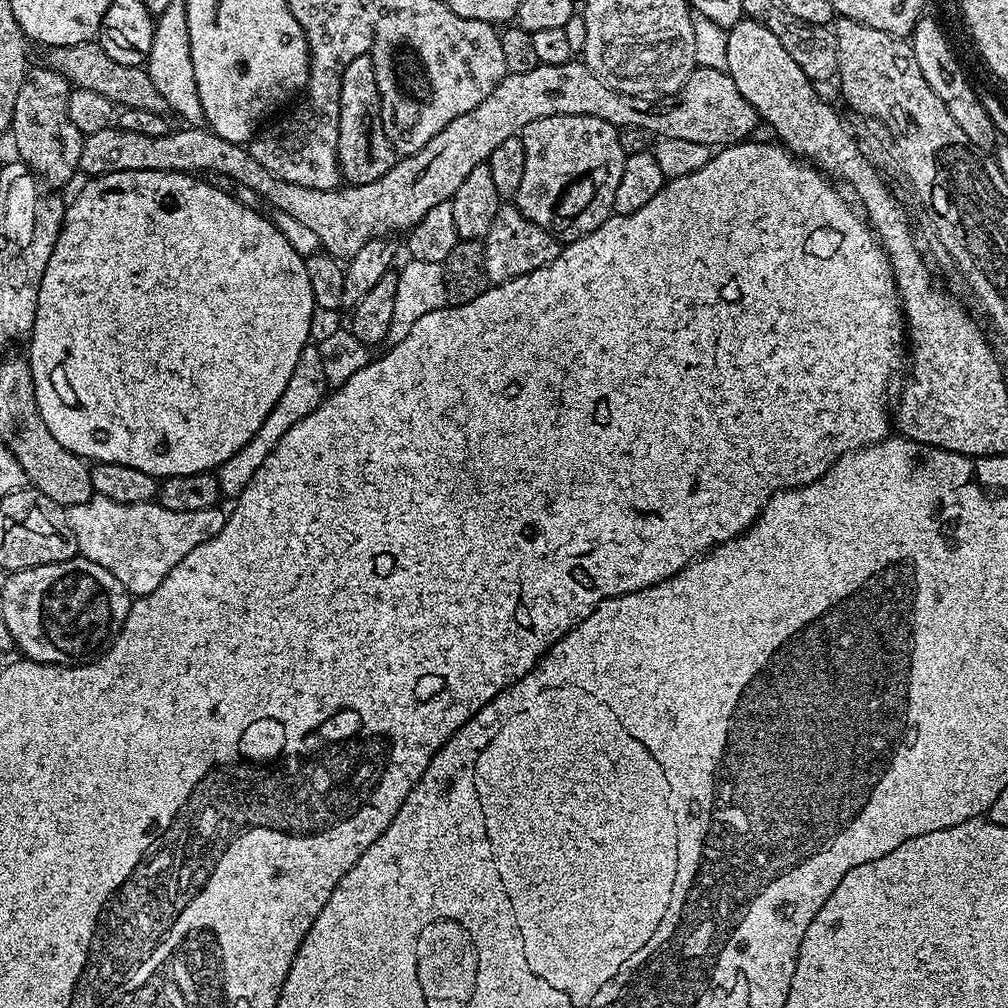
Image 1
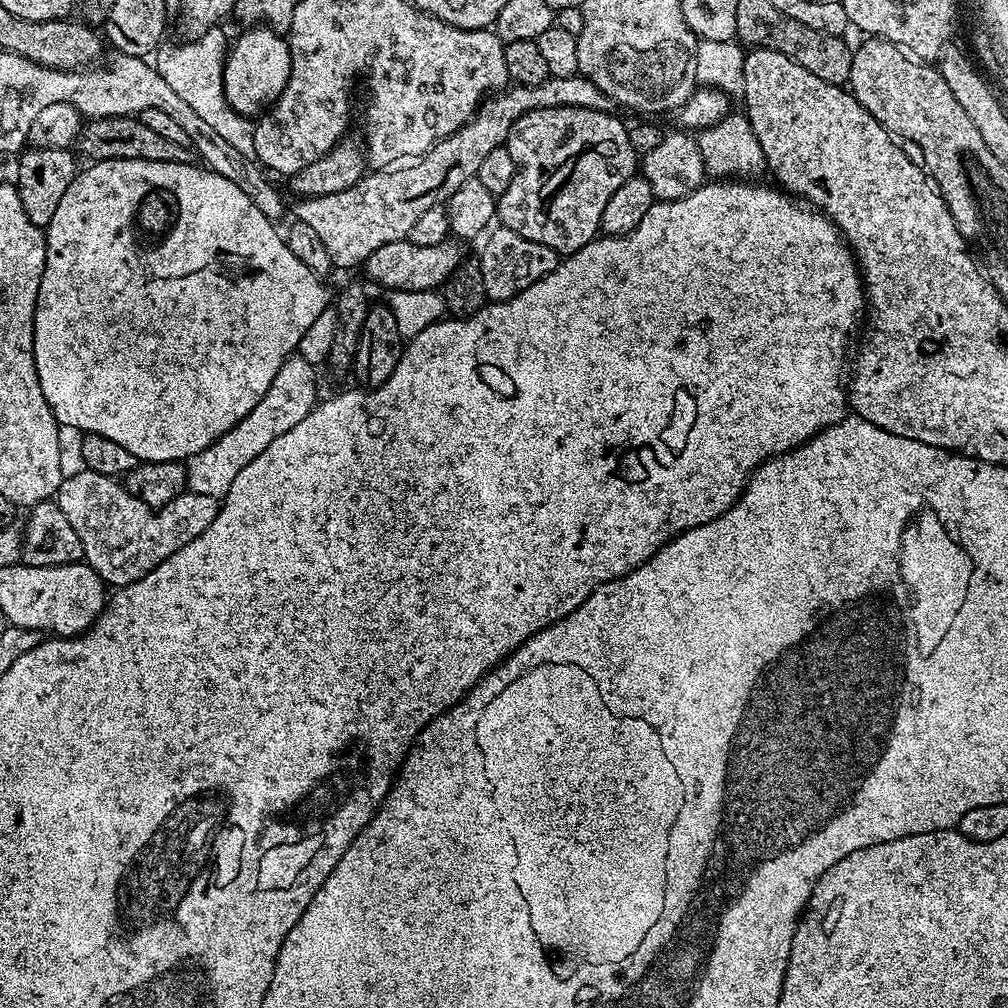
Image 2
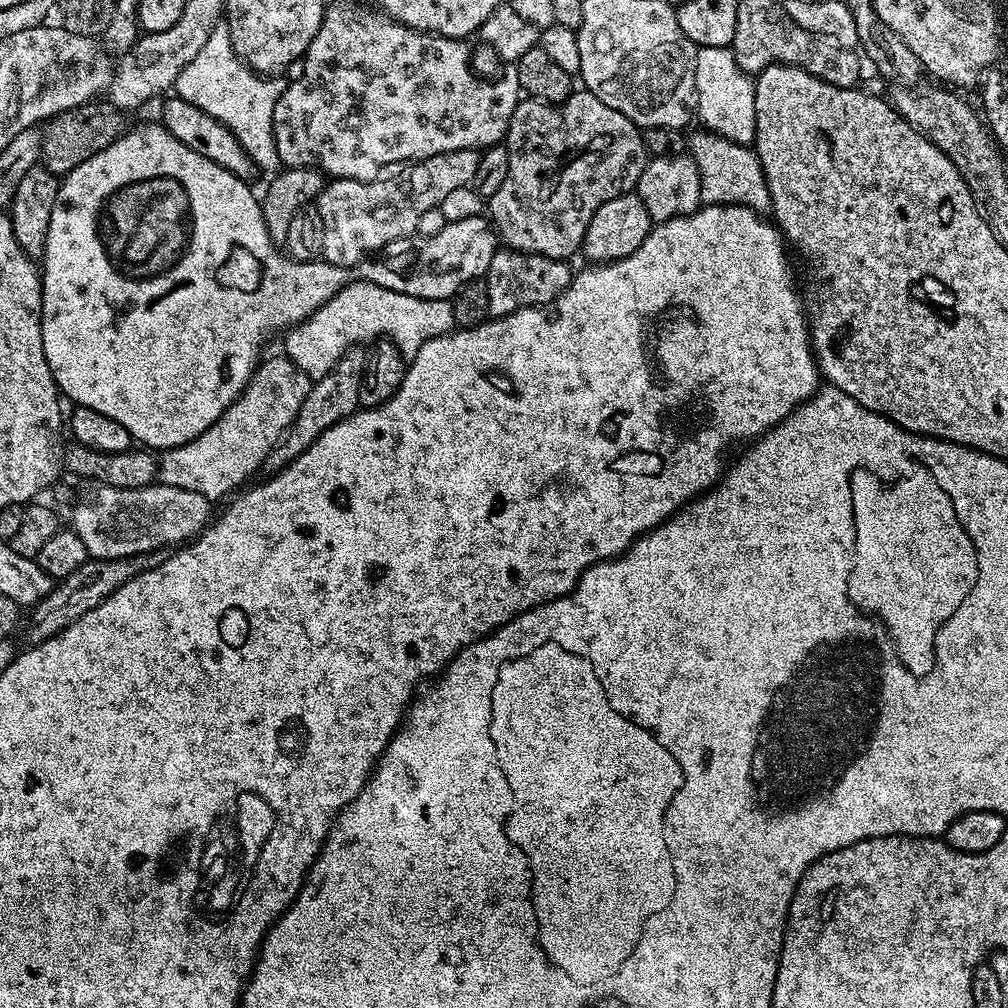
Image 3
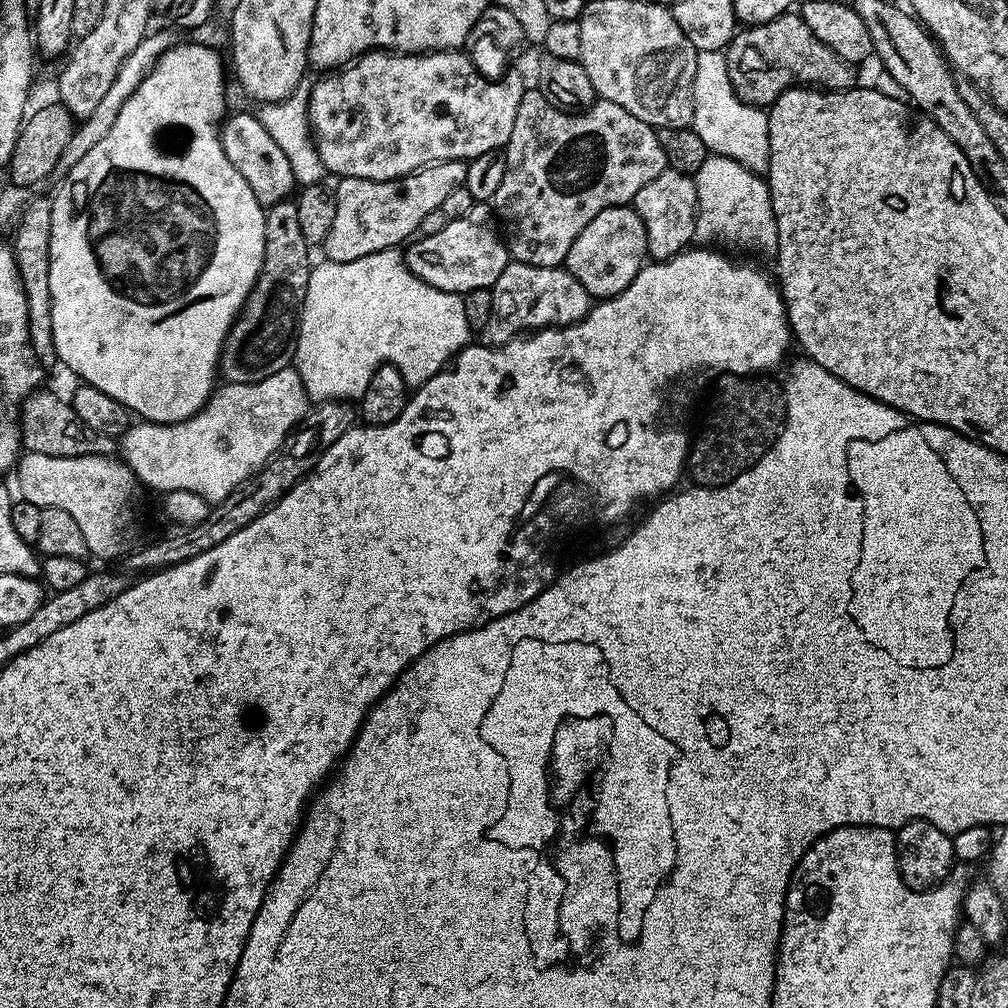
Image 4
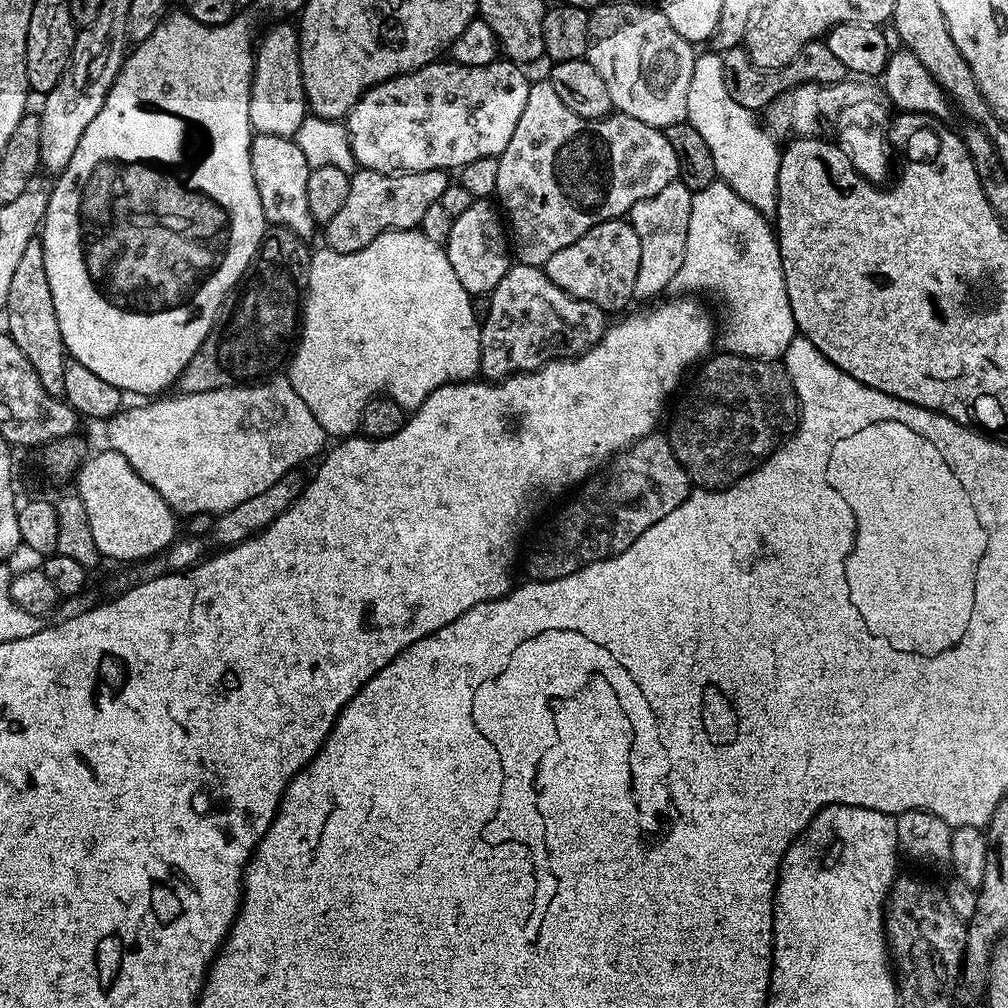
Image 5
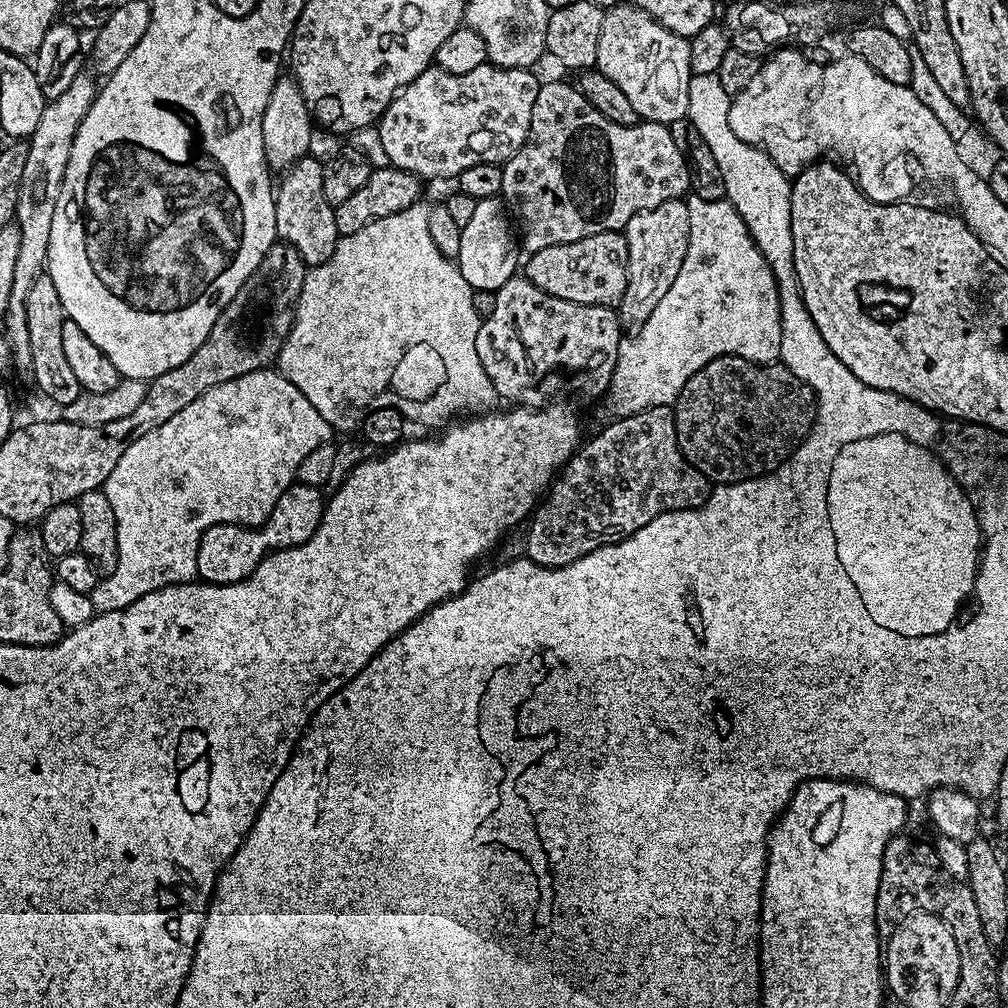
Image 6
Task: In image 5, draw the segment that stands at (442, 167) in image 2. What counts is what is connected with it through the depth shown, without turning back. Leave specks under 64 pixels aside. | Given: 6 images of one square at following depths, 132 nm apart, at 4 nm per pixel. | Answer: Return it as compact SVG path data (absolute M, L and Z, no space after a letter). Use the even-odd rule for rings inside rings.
M360 168L352 172L351 177L346 203L322 228L323 243L338 254L354 254L354 250L370 246L370 242L374 242L374 238L383 232L415 229L422 222L422 214L426 214L426 209L440 203L442 190L446 190L450 183L449 173L445 170L379 172Z

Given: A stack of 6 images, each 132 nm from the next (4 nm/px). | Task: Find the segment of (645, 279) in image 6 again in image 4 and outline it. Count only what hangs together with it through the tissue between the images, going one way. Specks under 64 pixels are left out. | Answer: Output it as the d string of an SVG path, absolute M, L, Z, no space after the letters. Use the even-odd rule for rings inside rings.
M665 168L654 182L646 182L631 202L646 226L648 254L653 261L668 260L685 251L696 235L696 181L689 173Z

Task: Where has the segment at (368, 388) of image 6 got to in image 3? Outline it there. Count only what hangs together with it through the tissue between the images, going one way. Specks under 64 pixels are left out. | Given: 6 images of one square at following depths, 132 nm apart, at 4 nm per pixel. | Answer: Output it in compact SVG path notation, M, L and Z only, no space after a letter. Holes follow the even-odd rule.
M358 280L355 284L347 284L334 298L330 298L330 302L323 304L313 316L295 325L283 337L285 340L282 352L294 362L294 366L298 366L298 370L302 370L309 380L315 382L321 380L327 372L331 372L332 367L350 348L367 345L367 340L372 342L377 338L387 338L398 346L401 356L411 358L426 342L439 336L446 336L453 331L455 322L452 305L448 300L423 300L412 294L386 290L382 286L374 286L366 283L365 280Z

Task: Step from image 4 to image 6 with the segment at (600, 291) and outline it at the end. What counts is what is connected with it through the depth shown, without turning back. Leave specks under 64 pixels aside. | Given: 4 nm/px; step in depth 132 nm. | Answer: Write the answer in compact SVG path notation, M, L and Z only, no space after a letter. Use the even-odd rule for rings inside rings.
M623 231L603 232L602 234L594 234L590 238L582 238L578 242L570 242L569 244L559 244L558 246L546 246L546 250L538 250L531 253L527 257L528 261L523 261L522 275L524 279L530 281L534 286L538 286L538 290L542 290L546 295L554 298L562 298L566 302L578 302L579 304L603 304L605 306L619 305L622 294L626 294L626 278L628 277L628 247L626 246L626 238Z

